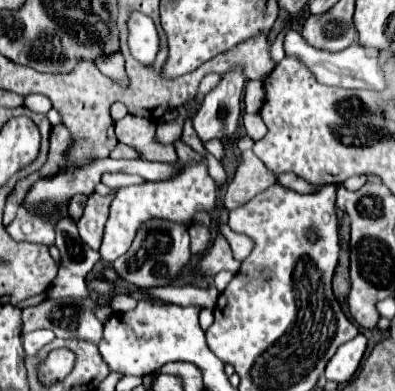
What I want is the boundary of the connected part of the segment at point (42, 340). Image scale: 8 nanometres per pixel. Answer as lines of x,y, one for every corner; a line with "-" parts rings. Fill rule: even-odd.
41,329
41,331
33,331
33,343
31,343
31,353
35,355
43,345
47,345
49,341
53,341
55,335
49,329

